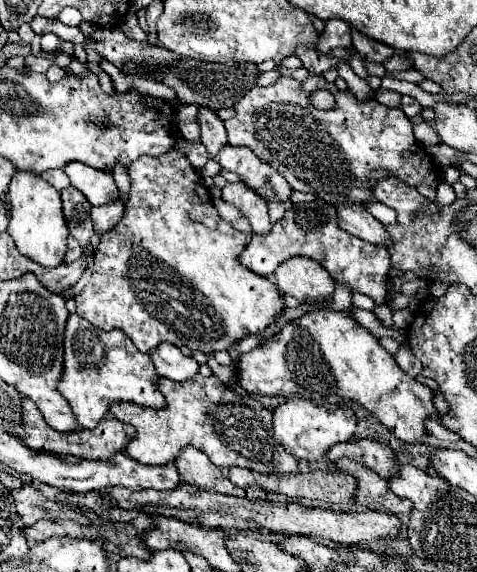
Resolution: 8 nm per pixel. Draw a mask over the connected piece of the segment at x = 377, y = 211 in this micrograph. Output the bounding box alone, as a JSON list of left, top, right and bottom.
[366,201,396,225]

